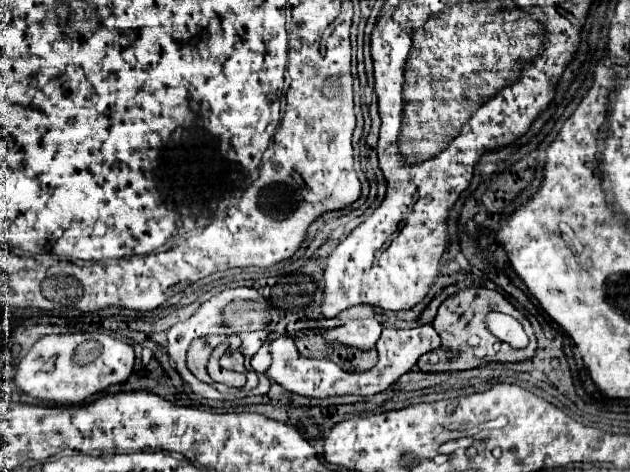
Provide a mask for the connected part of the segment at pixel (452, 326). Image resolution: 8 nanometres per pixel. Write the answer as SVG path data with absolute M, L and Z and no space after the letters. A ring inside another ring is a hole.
M465 287L461 291L457 291L455 295L447 297L439 309L437 315L433 319L433 327L437 329L439 337L441 337L441 347L425 353L419 357L417 365L421 371L459 371L459 369L471 369L471 367L479 367L491 361L523 361L535 355L537 343L535 343L535 335L533 335L533 327L525 317L519 317L519 323L523 325L527 337L529 337L529 345L525 349L513 349L511 345L505 345L503 341L499 341L497 337L493 337L485 323L483 317L489 311L501 311L501 313L509 313L513 315L515 307L497 291L491 291L487 287ZM457 351L459 357L449 359L449 353Z

